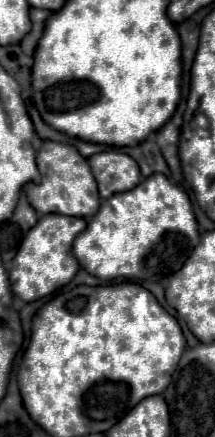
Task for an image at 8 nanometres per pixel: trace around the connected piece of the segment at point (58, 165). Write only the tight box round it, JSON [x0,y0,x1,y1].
[26,141,100,217]

